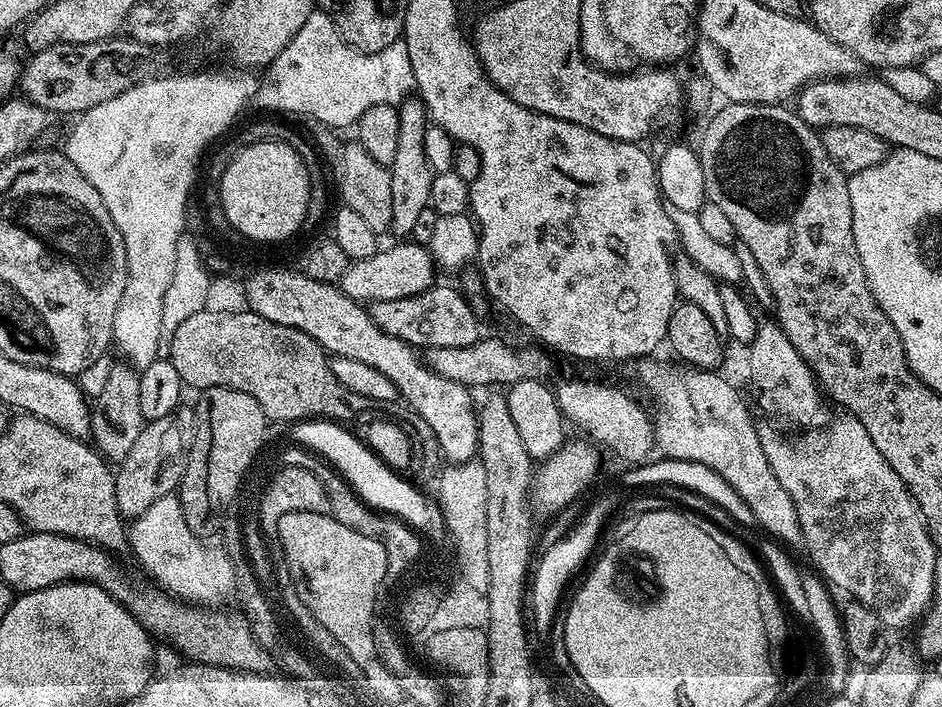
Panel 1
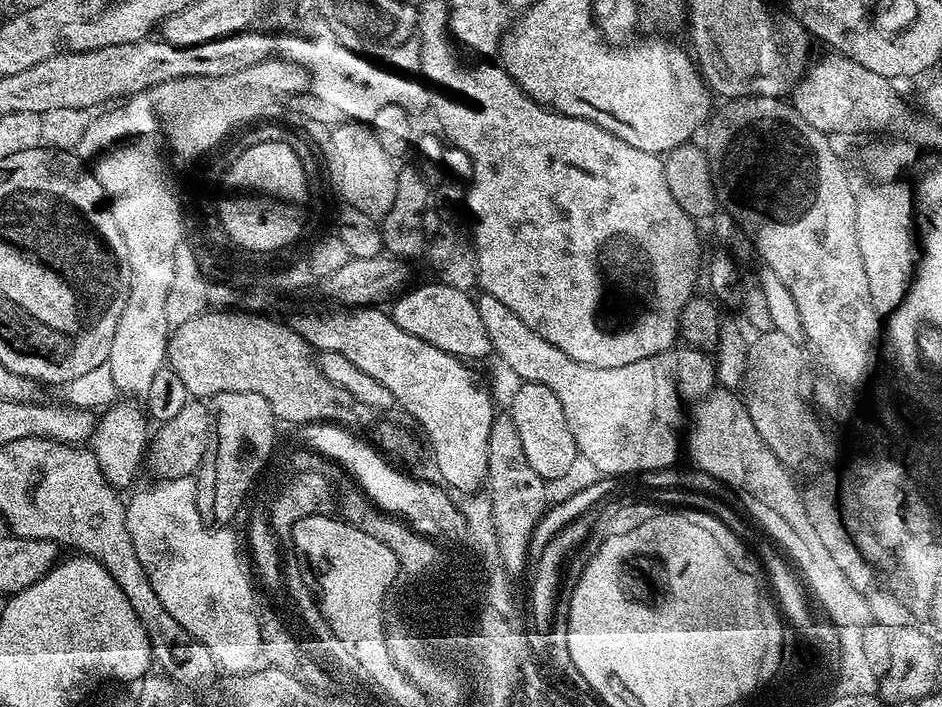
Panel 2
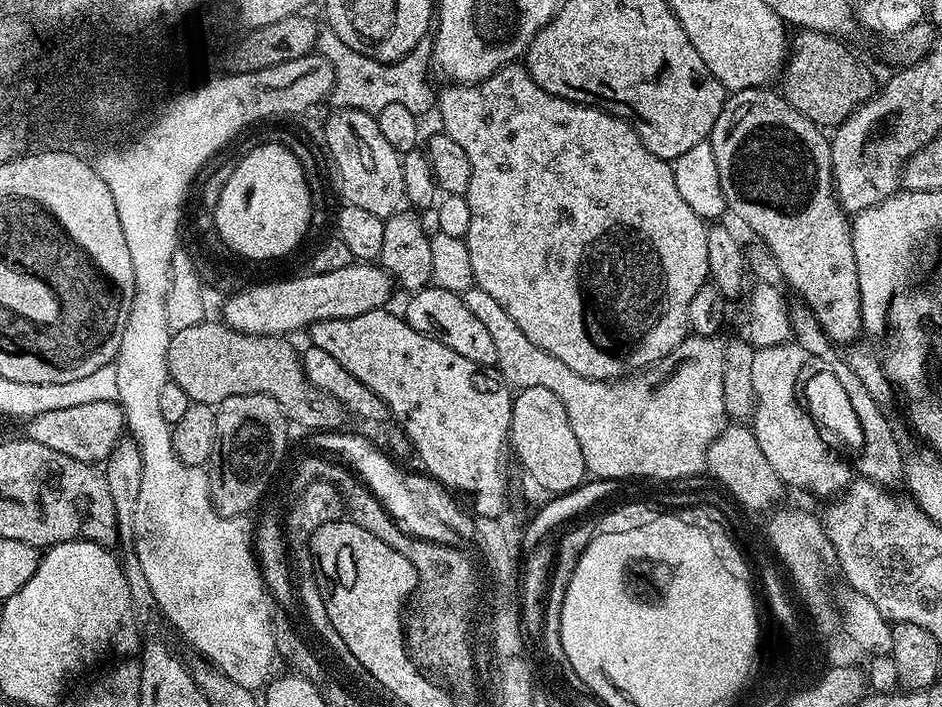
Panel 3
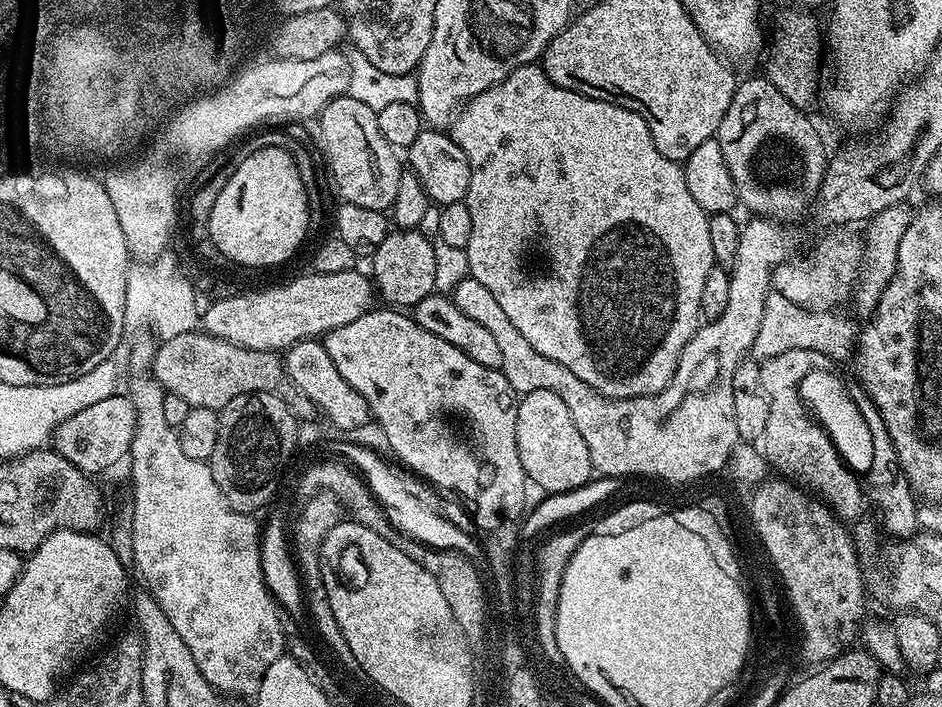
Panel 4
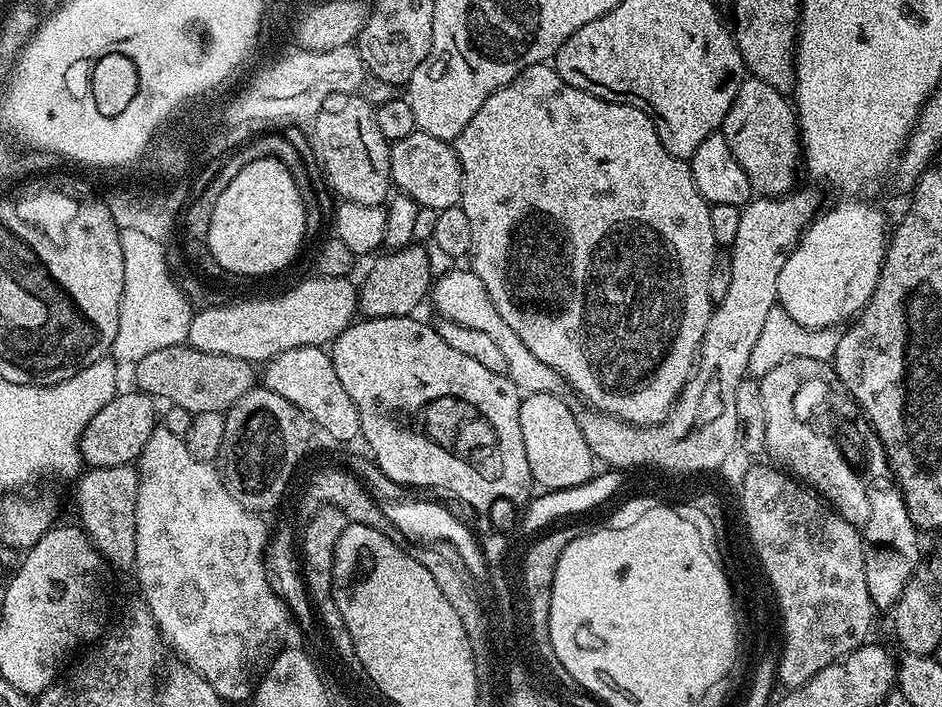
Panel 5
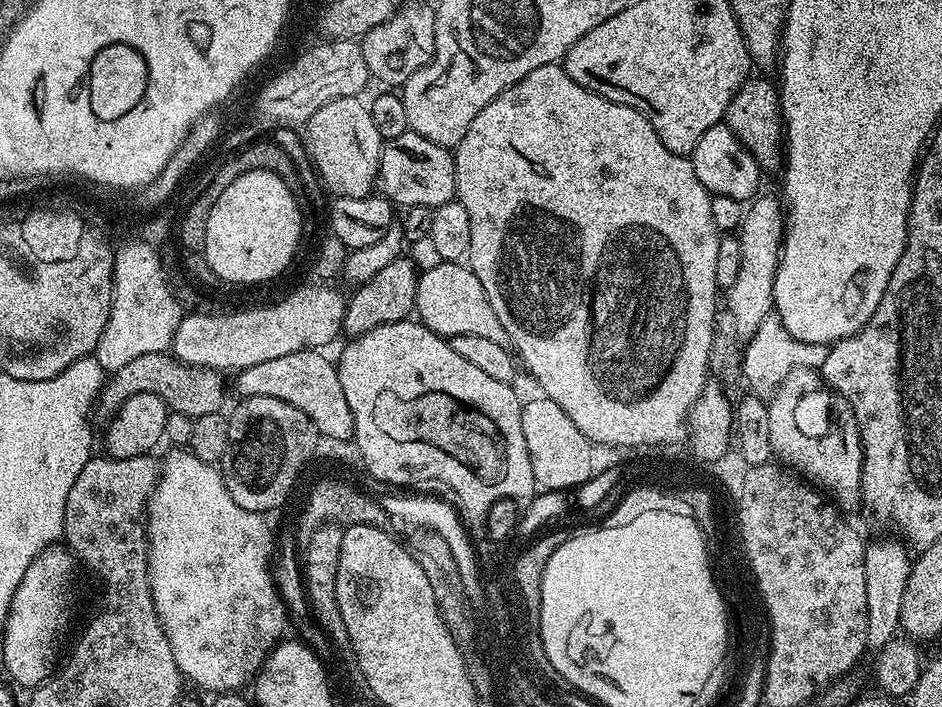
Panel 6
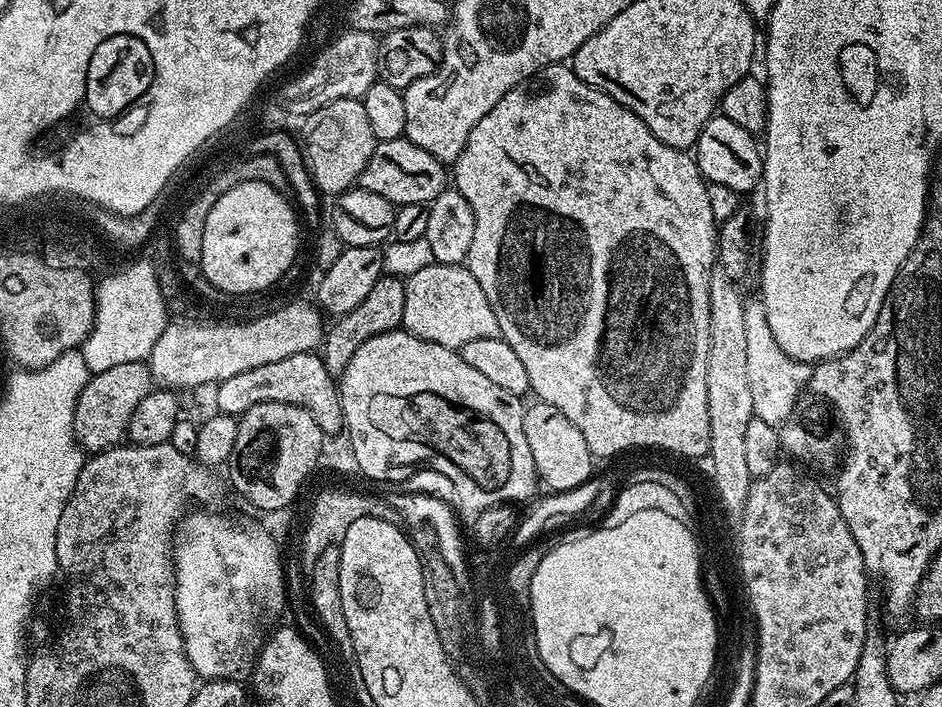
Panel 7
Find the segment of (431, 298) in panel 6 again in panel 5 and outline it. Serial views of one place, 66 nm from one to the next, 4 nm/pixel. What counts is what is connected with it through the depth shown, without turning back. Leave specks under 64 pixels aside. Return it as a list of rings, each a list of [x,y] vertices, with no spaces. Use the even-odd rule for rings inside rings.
[[[453,267],[452,271],[435,277],[430,289],[430,304],[436,307],[436,316],[442,320],[458,322],[458,326],[470,326],[470,330],[482,330],[499,347],[500,353],[506,357],[506,374],[516,383],[521,393],[545,392],[555,396],[567,397],[570,389],[568,383],[558,374],[558,370],[550,370],[544,362],[538,362],[530,350],[526,350],[522,338],[510,330],[510,325],[494,310],[494,302],[490,302],[490,294],[486,294],[486,286],[482,286],[482,278],[467,267]]]

